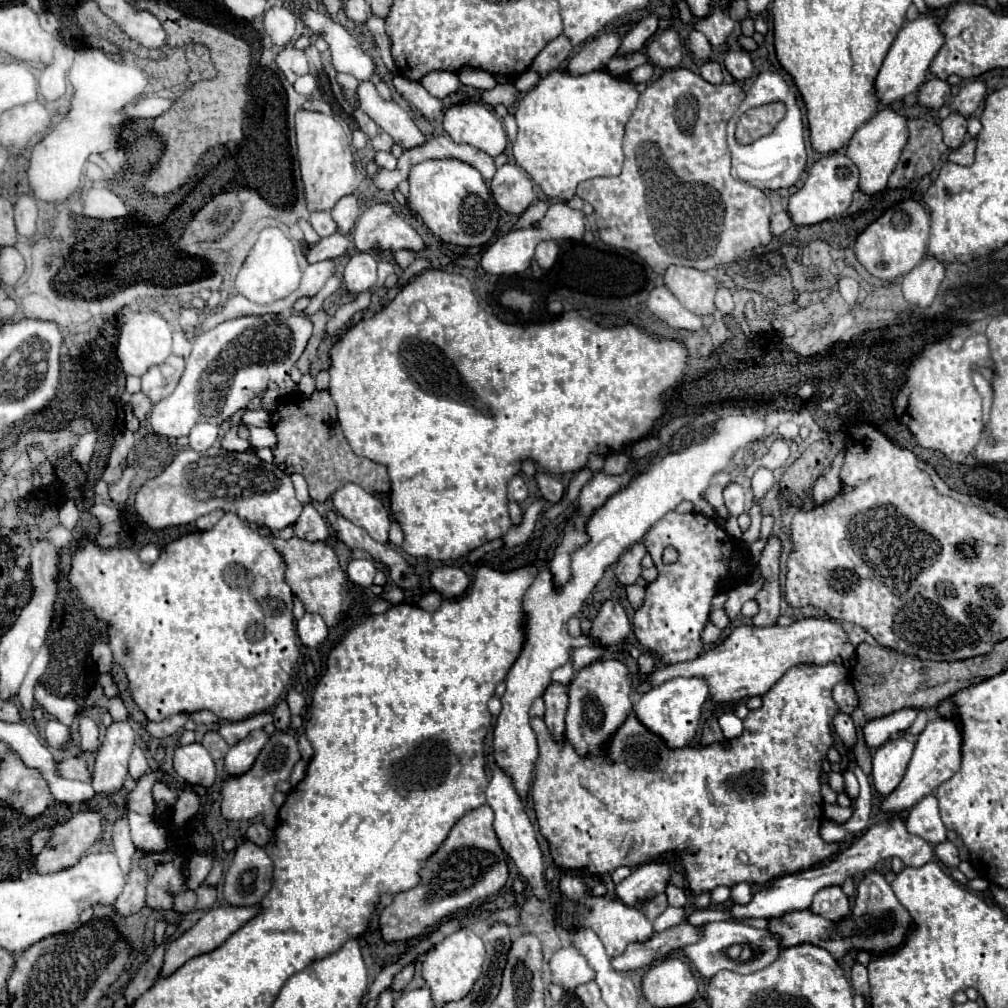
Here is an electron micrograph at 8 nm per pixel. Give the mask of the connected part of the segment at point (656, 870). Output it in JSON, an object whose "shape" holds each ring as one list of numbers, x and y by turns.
{"shape":[[648,862,616,886,614,898,626,902,626,906,640,906,666,890,670,874,672,866,668,862]]}

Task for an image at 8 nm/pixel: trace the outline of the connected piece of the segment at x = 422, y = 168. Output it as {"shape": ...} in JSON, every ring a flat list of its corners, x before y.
{"shape":[[424,160,410,170,410,206,424,224,444,242,456,246,478,246,492,240,498,228,498,206,480,172,460,160]]}

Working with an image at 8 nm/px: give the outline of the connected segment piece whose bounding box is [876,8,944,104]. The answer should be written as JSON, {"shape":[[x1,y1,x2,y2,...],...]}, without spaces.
{"shape":[[928,8,926,12,920,12,916,20,906,22,902,30,898,32,894,44,890,46,884,58,884,64,880,68,880,74,876,78,876,94,880,102,890,104,890,102,902,100,904,96,916,92,926,82,930,64,936,58,938,50,942,48,942,42,944,42,944,34,940,30,940,20,932,8]]}

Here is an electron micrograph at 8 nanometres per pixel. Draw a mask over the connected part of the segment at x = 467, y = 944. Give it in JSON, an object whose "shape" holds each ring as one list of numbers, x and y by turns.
{"shape":[[460,928,458,932,446,936,440,944,430,948,426,952,426,958,422,962,422,978,430,986,432,1000,436,1004,446,1004,452,1000,462,1000,482,974,482,964,484,964,484,944,482,940,470,930,470,928]]}

